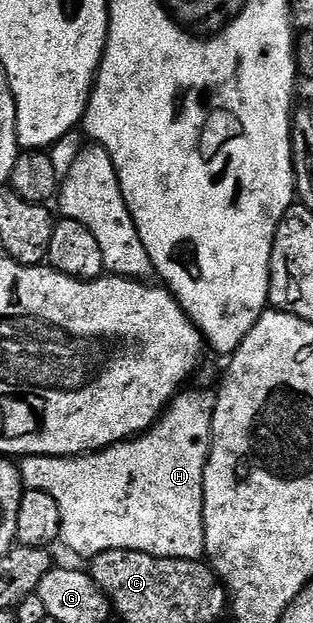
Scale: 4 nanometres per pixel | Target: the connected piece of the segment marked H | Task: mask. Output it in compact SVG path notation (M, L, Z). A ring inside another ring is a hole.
M185 388L169 403L161 417L143 434L124 442L116 442L113 446L106 446L104 450L78 454L70 458L47 458L44 456L25 456L20 459L19 469L21 481L30 490L47 492L59 504L61 517L60 541L65 542L69 550L74 550L84 560L91 560L96 554L108 550L134 550L150 554L156 558L178 558L192 562L205 558L205 525L203 524L203 480L205 479L205 465L209 459L209 445L213 443L213 403L215 394L210 390L189 390Z

